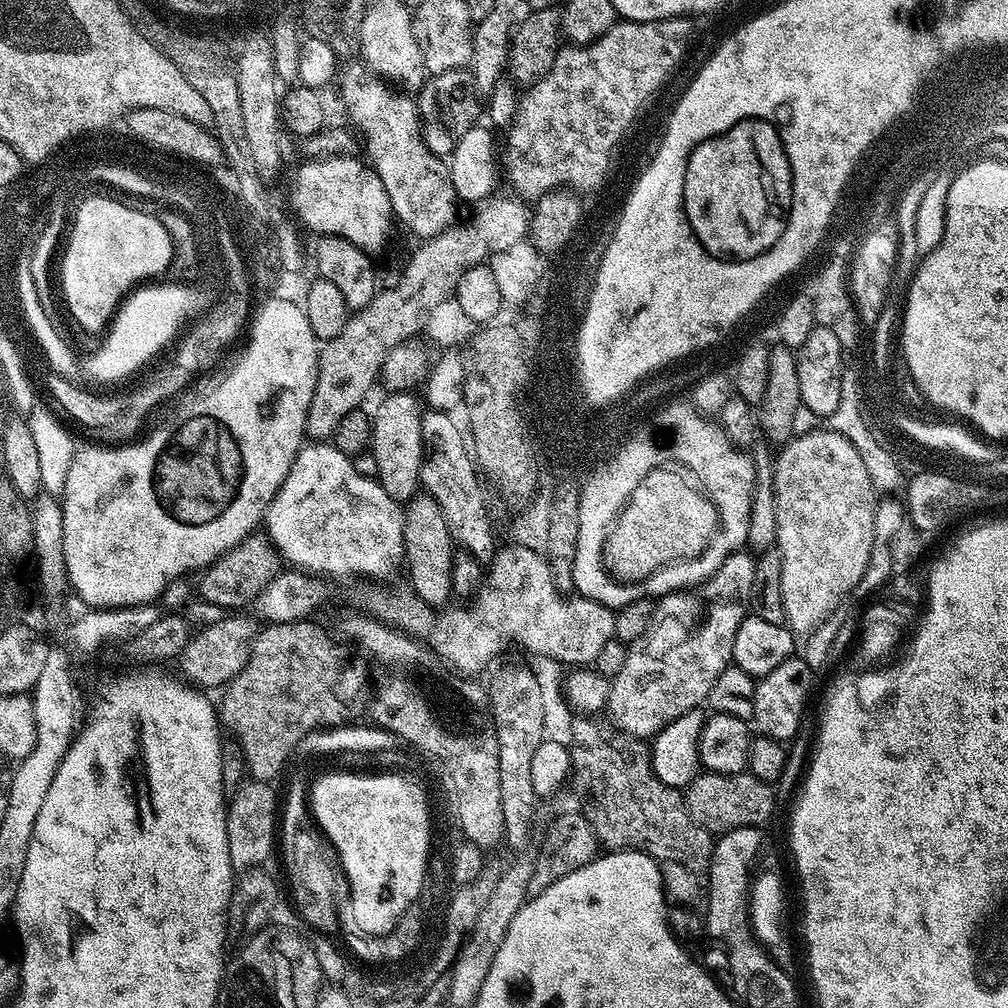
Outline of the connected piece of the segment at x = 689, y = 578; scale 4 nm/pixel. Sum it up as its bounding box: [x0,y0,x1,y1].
[642,415,758,598]

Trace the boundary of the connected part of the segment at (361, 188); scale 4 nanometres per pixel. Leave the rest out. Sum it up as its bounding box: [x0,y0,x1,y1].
[288,155,394,254]

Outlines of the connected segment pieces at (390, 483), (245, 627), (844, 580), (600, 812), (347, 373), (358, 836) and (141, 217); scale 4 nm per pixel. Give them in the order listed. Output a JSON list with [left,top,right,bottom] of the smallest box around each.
[[370,392,424,502],[178,614,258,690],[772,426,878,634],[570,715,713,909],[304,195,530,442],[310,770,430,937],[58,196,172,333]]

